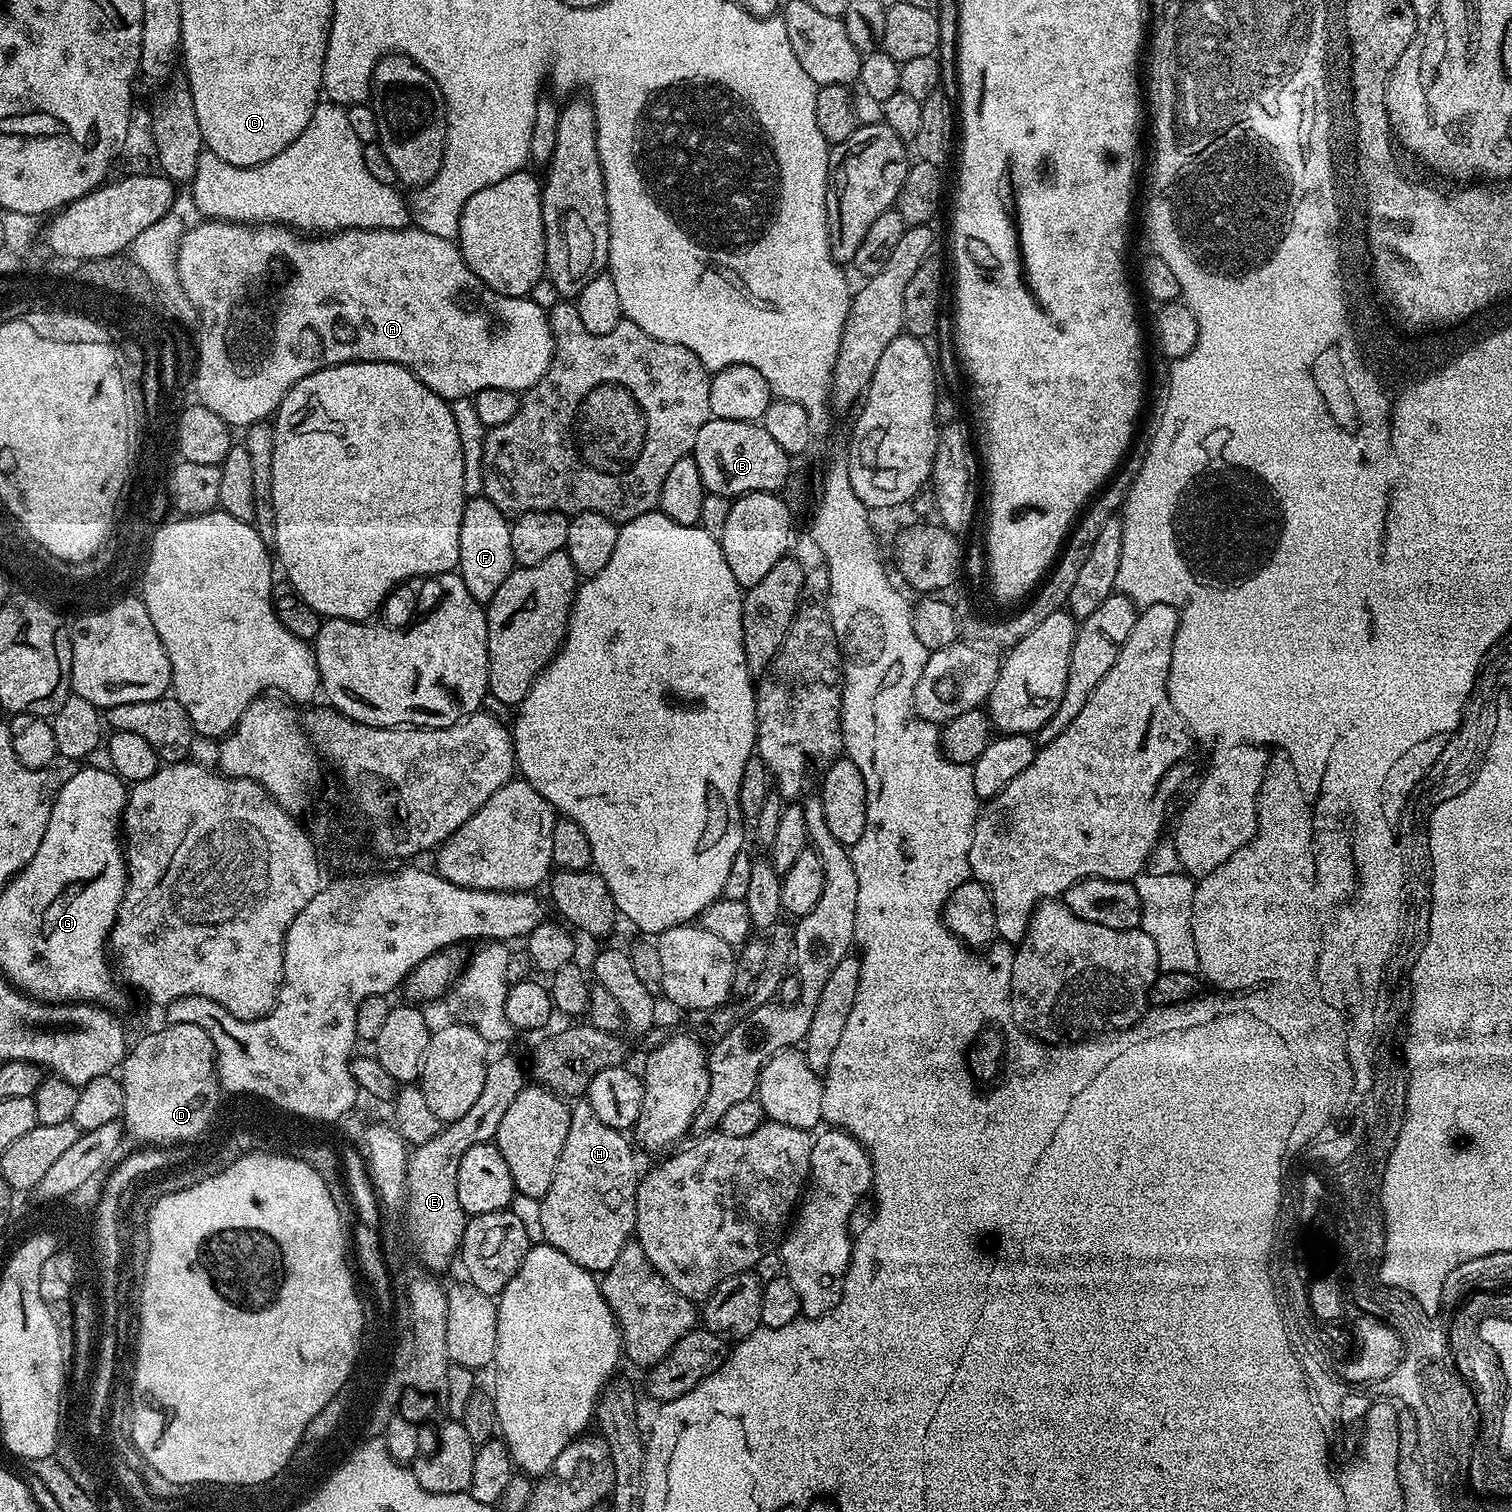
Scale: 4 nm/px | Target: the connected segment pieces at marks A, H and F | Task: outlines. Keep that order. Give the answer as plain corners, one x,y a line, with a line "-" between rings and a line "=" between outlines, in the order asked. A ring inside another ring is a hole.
205,219
195,227
196,240
200,240
199,311
204,315
204,329
201,330
200,336
198,335
198,343
202,348
204,363
200,367
200,375
194,378
194,396
199,403
206,406
206,410
214,410
218,418
225,420
233,429
246,430
251,424
267,421
299,380
318,370
333,368
339,364
357,364
359,360
401,364
412,371
430,390
434,390
434,394
449,402
463,396
472,398
477,392
491,388
523,394
534,387
552,365
552,356
556,353
556,339
552,337
545,308
535,304
531,298
503,296
490,290
490,286
486,286
486,282
482,282
482,278
478,278
474,270
466,266
464,255
453,241
426,234
426,230
421,228
351,228
345,232
331,233
327,238
309,238
278,224
253,226
=
577,1099
570,1108
570,1130
566,1130
566,1146
562,1146
558,1166
554,1166
554,1182
538,1204
543,1239
562,1250
570,1262
578,1262
578,1266
593,1274
608,1272
610,1266
618,1262
622,1246
629,1243
635,1233
636,1156
624,1136
627,1135
621,1129
606,1126
606,1122
590,1110
587,1099
=
473,496
465,503
462,530
458,534
458,574
462,582
466,582
466,590
470,590
475,600
492,600
498,586
502,586
502,582
506,582
506,578
512,573
514,561
510,550
511,529
509,517
498,510
498,506
494,506
494,502
490,502
487,496

